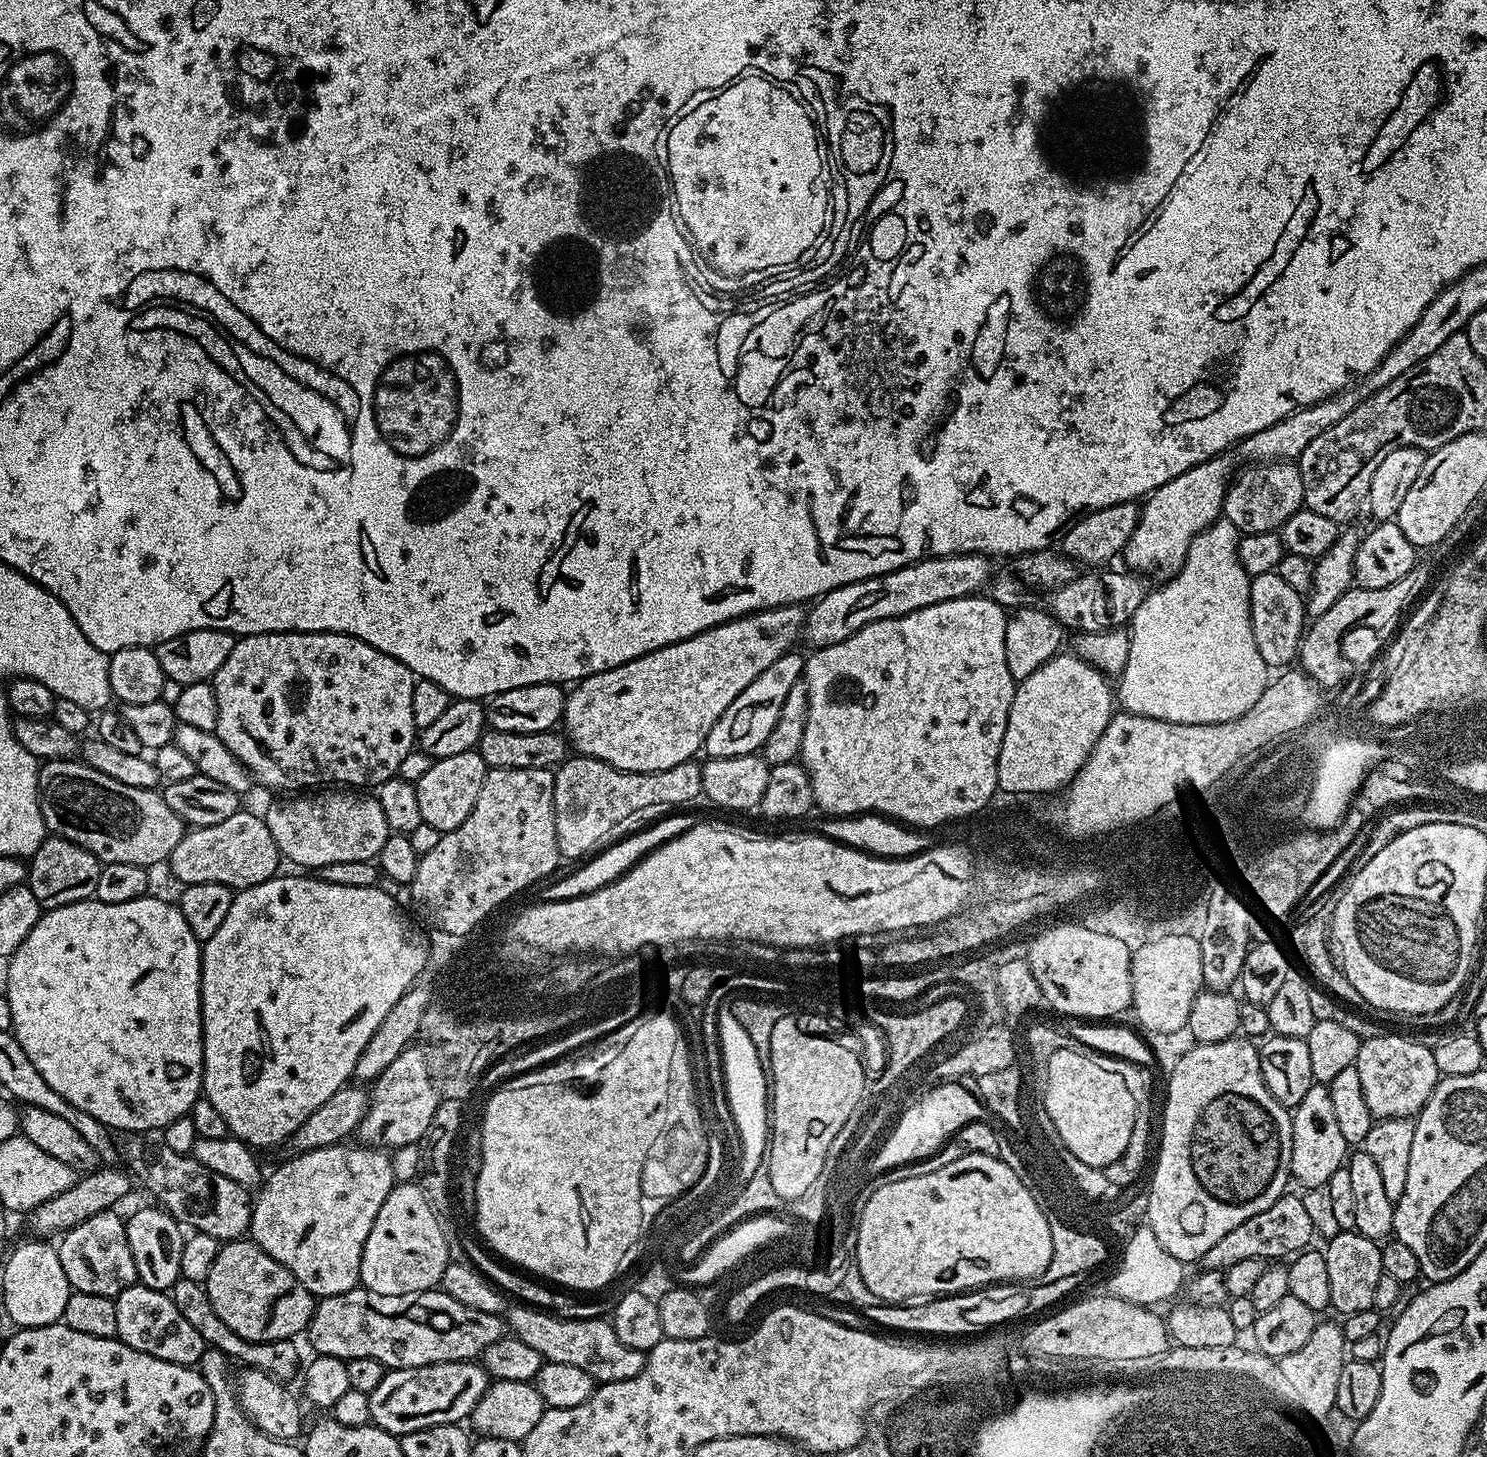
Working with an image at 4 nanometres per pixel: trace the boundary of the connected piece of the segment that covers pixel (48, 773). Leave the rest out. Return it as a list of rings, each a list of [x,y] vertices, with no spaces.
[[[76,758],[41,763],[34,776],[34,799],[40,803],[44,824],[51,835],[61,836],[90,850],[90,854],[100,859],[101,865],[114,862],[130,862],[145,866],[163,865],[186,831],[184,820],[178,818],[178,814],[174,814],[170,806],[166,806],[159,791],[114,782],[114,778],[98,774],[98,770]]]

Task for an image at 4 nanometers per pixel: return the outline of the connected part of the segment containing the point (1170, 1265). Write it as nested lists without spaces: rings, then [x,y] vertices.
[[[1146,1224],[1139,1225],[1125,1244],[1122,1262],[1110,1280],[1108,1290],[1111,1295],[1140,1307],[1150,1308],[1170,1299],[1179,1288],[1181,1291],[1186,1278],[1185,1265],[1162,1248],[1158,1238]]]

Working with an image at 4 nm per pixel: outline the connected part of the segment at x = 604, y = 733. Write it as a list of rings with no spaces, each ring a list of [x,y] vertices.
[[[795,604],[761,608],[759,612],[727,620],[694,638],[654,650],[614,670],[587,676],[571,689],[573,692],[567,693],[564,702],[562,728],[569,745],[579,755],[593,756],[623,772],[661,772],[693,759],[695,752],[703,749],[706,734],[710,734],[714,722],[726,714],[726,706],[730,706],[766,666],[774,666],[774,662],[795,645],[792,643],[796,639],[801,639],[805,623],[805,609]]]

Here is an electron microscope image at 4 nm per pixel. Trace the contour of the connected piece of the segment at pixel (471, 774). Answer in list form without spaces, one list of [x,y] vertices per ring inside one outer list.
[[[476,750],[454,754],[454,758],[433,760],[430,770],[426,770],[426,774],[415,781],[418,810],[422,810],[424,823],[434,826],[434,830],[441,834],[462,826],[462,822],[470,818],[474,802],[478,802],[478,793],[482,791],[482,782],[486,782],[488,769]]]

